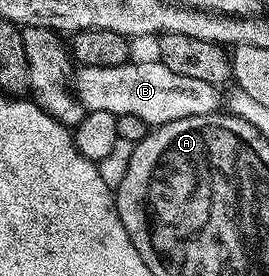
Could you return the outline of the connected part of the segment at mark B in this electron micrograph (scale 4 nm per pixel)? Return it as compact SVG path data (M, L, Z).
M131 61L126 63L124 66L120 67L78 67L76 71L76 90L78 93L78 99L81 100L83 105L85 105L87 112L104 110L107 113L112 113L116 116L122 114L132 114L143 119L146 124L157 125L160 123L167 123L168 121L176 121L177 119L188 119L190 117L206 117L213 116L218 106L223 106L224 99L218 94L220 94L219 88L213 87L210 83L206 81L192 81L190 77L180 77L176 73L172 73L172 69L168 69L164 66L161 61L154 61L154 63L137 63L137 61Z

